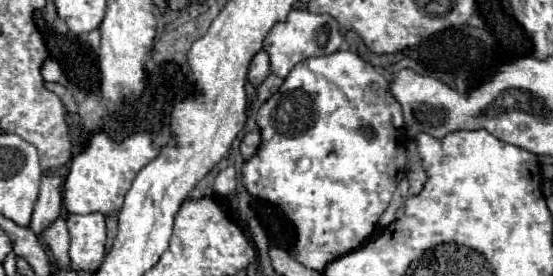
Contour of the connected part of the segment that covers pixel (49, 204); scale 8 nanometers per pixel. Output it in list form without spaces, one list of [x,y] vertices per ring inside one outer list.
[[[44,174],[40,184],[40,196],[34,206],[34,216],[30,220],[30,230],[40,238],[42,228],[52,224],[60,216],[62,206],[62,176],[60,174]]]

